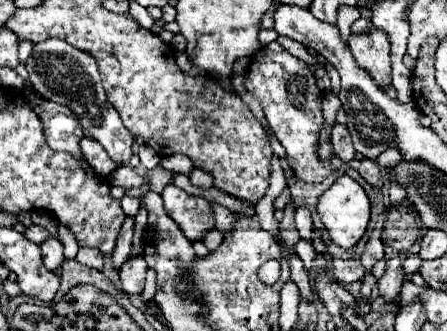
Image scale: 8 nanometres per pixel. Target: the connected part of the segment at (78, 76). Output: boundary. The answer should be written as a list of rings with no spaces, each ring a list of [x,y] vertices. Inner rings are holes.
[[[50,38],[50,40],[34,44],[32,54],[26,62],[26,70],[30,74],[28,80],[32,82],[34,90],[46,100],[68,106],[80,120],[84,136],[100,142],[104,150],[110,154],[110,158],[114,158],[114,162],[126,164],[130,160],[134,136],[122,124],[116,108],[108,102],[106,92],[102,88],[100,74],[98,74],[98,66],[92,54],[82,52],[64,40]]]

